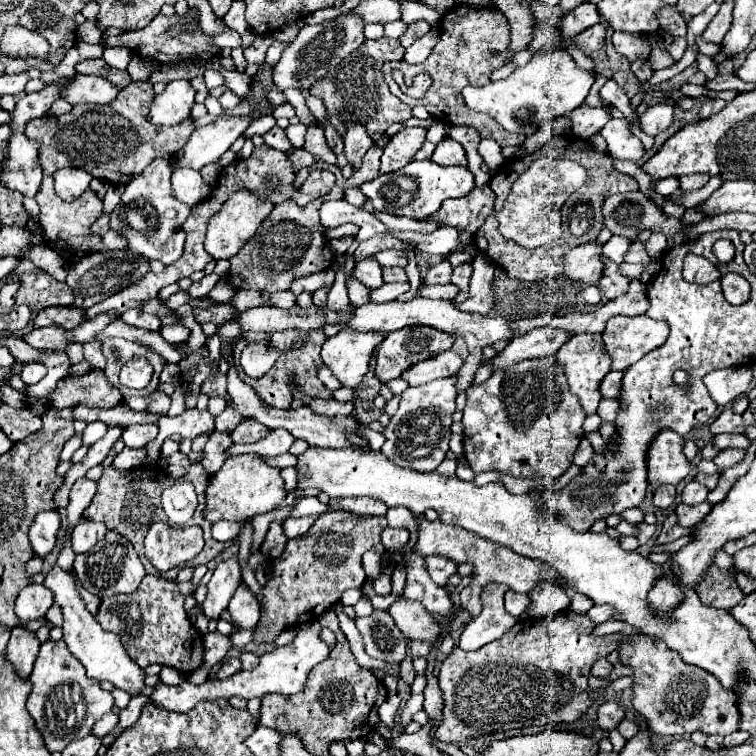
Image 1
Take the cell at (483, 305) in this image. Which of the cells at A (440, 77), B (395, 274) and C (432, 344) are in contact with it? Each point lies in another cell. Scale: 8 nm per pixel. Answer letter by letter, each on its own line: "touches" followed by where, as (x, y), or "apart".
A: apart
B: apart
C: apart

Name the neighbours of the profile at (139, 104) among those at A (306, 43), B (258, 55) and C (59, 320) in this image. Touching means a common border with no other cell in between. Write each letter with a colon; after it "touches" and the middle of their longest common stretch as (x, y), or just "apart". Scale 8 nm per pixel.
A: apart
B: apart
C: apart

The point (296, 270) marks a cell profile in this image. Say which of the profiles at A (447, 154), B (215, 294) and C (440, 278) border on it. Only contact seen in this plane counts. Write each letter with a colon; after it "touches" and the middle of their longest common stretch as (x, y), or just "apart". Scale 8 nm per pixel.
A: apart
B: touches (229, 283)
C: apart

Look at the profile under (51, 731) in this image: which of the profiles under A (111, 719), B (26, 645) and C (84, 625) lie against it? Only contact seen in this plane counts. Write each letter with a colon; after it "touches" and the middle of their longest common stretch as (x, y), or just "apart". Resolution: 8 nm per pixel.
A: touches (98, 720)
B: touches (35, 661)
C: touches (79, 662)

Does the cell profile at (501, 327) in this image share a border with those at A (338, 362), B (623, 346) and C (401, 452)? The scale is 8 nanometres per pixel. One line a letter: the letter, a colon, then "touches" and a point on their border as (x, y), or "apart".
A: touches (364, 330)
B: apart
C: touches (455, 385)

